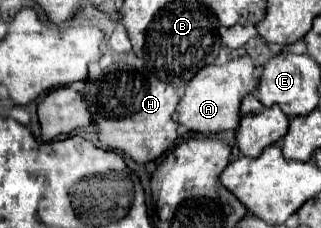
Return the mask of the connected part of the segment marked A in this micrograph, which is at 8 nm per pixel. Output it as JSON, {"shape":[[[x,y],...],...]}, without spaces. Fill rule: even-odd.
{"shape":[[[250,57],[232,59],[224,65],[208,65],[206,69],[198,71],[194,79],[188,81],[186,91],[174,111],[174,121],[184,125],[188,131],[202,135],[236,129],[240,123],[240,101],[256,87],[256,83],[258,79],[254,77],[254,65]]]}

